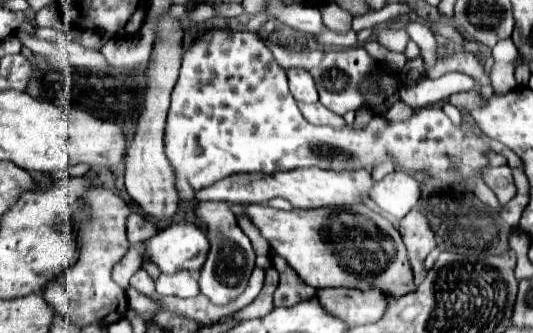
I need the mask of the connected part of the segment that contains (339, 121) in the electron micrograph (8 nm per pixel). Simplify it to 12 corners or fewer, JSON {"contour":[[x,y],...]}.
{"contour":[[300,104],[310,124],[346,126],[344,118],[328,108]]}

